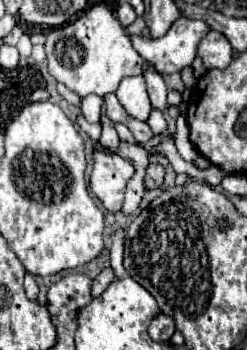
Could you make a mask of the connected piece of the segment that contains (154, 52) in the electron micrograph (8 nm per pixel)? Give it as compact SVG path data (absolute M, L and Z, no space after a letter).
M178 18L162 38L130 36L132 46L146 62L154 62L162 74L174 74L190 66L200 40L210 32L210 26L202 20Z

